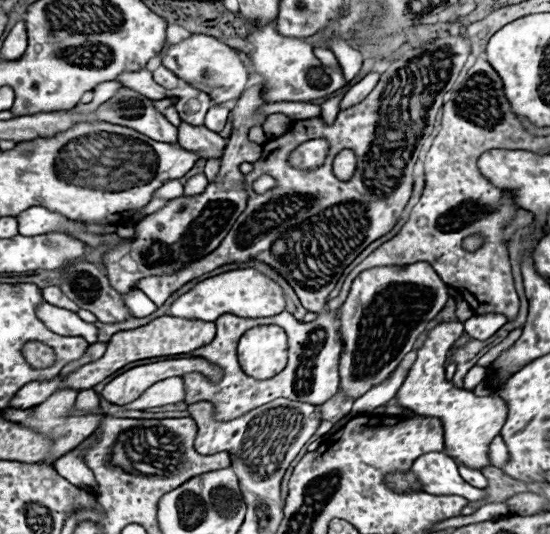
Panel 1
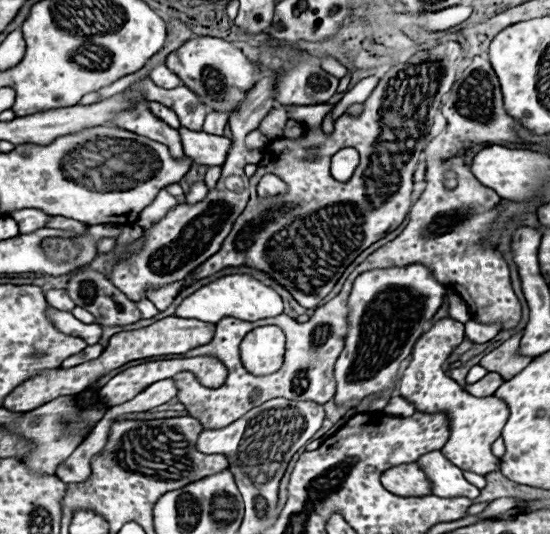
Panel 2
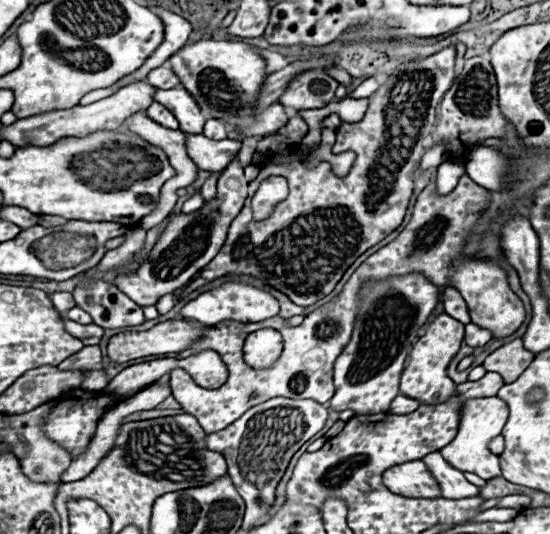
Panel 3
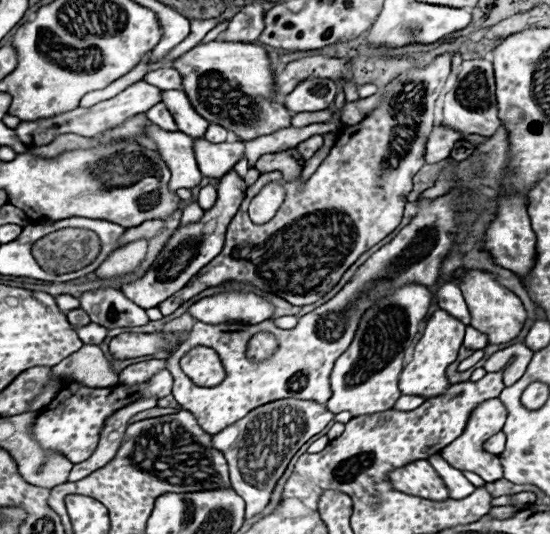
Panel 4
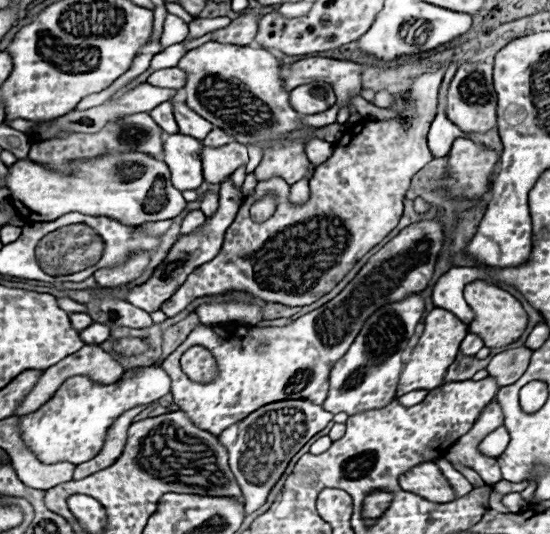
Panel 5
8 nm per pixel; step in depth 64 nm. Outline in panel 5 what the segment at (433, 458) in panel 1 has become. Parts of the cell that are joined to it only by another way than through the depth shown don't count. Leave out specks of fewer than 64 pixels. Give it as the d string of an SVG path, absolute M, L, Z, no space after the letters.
M440 458L440 460L436 460L436 464L438 464L438 468L442 470L442 474L448 478L448 482L450 482L450 486L454 488L454 492L456 492L458 498L460 498L460 496L466 496L466 494L472 490L470 482L468 482L458 470L454 470L448 460Z

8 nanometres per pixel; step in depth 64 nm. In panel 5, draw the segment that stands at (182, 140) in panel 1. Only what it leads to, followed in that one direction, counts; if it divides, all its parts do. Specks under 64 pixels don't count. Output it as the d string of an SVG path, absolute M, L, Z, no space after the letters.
M238 142L226 144L226 148L204 148L202 152L204 180L208 184L222 184L234 174L234 170L246 164L248 164L248 152Z

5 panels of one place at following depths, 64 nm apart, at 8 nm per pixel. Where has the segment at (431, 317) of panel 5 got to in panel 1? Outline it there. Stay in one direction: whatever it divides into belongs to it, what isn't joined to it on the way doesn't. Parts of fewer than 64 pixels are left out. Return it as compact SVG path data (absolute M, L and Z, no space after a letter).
M442 322L428 332L424 344L416 352L418 354L416 362L408 370L408 376L396 394L396 400L400 406L410 408L416 414L438 416L444 422L444 432L446 432L444 452L450 458L454 458L458 464L464 464L472 470L482 470L490 466L488 446L500 434L504 420L508 416L508 408L504 400L498 398L496 394L476 396L474 392L456 388L450 380L446 380L444 362L450 348L462 336L462 332L464 332L462 322Z

